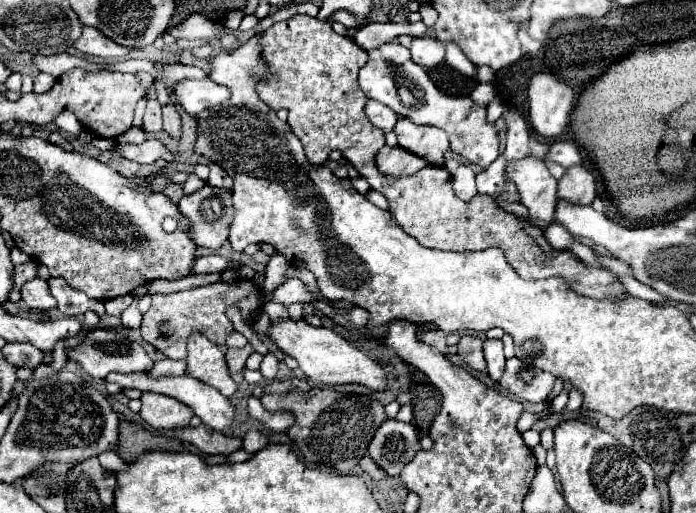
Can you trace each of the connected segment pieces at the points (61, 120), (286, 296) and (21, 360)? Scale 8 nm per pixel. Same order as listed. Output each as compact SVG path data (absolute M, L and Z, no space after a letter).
M70 111L60 113L60 115L54 119L54 123L58 125L58 129L60 129L60 131L68 131L70 135L80 135L80 133L82 133L82 125L78 123L76 115L74 115L74 113L70 113Z
M288 279L274 293L274 301L282 303L282 305L290 305L294 301L296 303L302 303L302 305L312 305L316 301L316 295L300 279Z
M6 343L2 353L18 367L38 367L42 363L42 351L30 343Z

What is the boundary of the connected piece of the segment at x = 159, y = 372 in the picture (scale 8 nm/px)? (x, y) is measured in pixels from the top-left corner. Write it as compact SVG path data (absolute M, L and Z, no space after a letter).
M162 359L154 365L152 377L162 377L162 375L184 375L186 373L186 361L170 361Z

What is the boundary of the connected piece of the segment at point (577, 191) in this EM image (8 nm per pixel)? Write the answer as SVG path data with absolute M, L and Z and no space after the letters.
M582 165L566 169L566 175L558 181L558 201L570 201L574 205L592 205L596 197L596 181Z

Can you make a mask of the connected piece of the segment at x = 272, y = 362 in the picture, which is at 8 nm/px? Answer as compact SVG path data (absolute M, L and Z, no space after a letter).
M268 353L268 355L264 357L264 361L262 361L260 373L262 373L266 379L274 379L274 377L276 377L276 371L278 371L278 359L276 359L272 353Z

